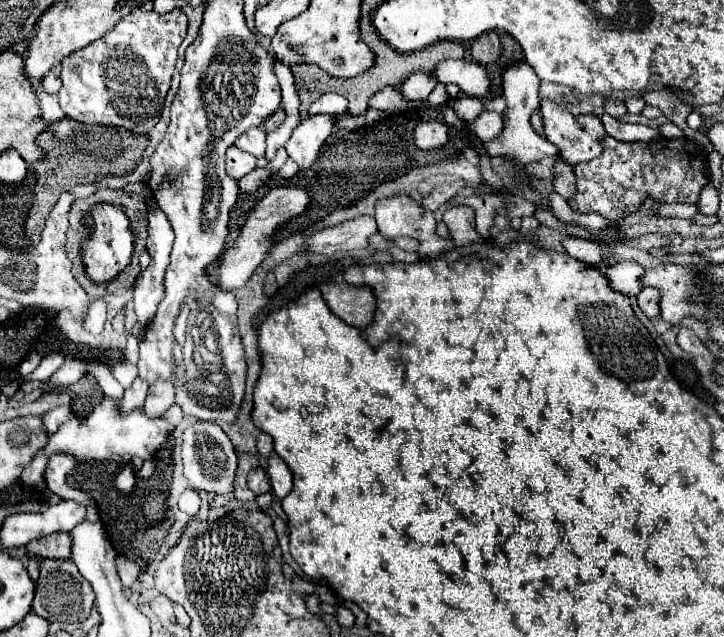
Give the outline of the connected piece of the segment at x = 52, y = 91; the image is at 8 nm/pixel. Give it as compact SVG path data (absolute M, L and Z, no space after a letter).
M60 67L52 69L52 71L44 77L42 87L44 87L44 93L48 93L48 95L56 95L56 93L58 93L58 89L62 87L62 81L60 81Z

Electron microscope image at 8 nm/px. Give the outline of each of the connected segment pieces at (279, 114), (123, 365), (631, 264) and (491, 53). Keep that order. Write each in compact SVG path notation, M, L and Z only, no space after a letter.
M280 109L280 111L276 111L276 113L272 113L270 117L268 117L268 121L264 121L264 131L266 133L270 133L270 131L276 131L282 123L286 121L286 111L284 109Z
M126 360L116 363L116 365L112 365L110 371L112 371L114 379L116 379L120 385L124 385L124 387L130 387L130 381L134 381L134 379L138 377L137 366L132 365L132 363Z
M622 261L622 263L616 263L606 269L606 277L608 277L612 289L616 289L618 293L630 295L630 297L640 291L638 279L642 273L644 273L644 269L636 261Z
M484 33L470 43L470 53L478 63L492 63L500 55L500 39L498 33Z

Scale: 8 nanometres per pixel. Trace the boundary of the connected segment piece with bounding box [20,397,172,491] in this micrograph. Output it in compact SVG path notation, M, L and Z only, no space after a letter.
M106 397L94 411L90 417L86 419L78 419L72 417L70 421L66 421L54 435L48 437L48 443L44 449L40 449L36 453L36 457L30 461L30 465L22 471L22 481L28 487L40 489L44 491L44 471L48 465L48 457L56 455L56 453L64 453L64 455L72 455L78 461L106 461L112 455L126 455L126 457L140 457L140 459L152 459L156 449L166 441L168 433L172 431L172 427L168 427L168 423L164 419L148 419L144 415L144 411L132 411L126 417L122 417L116 409L116 401Z

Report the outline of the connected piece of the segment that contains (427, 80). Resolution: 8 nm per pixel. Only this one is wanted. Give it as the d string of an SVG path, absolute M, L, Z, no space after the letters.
M416 73L410 75L404 85L400 85L400 91L408 97L408 99L424 99L428 97L428 93L432 93L432 89L436 87L436 75L434 73Z

